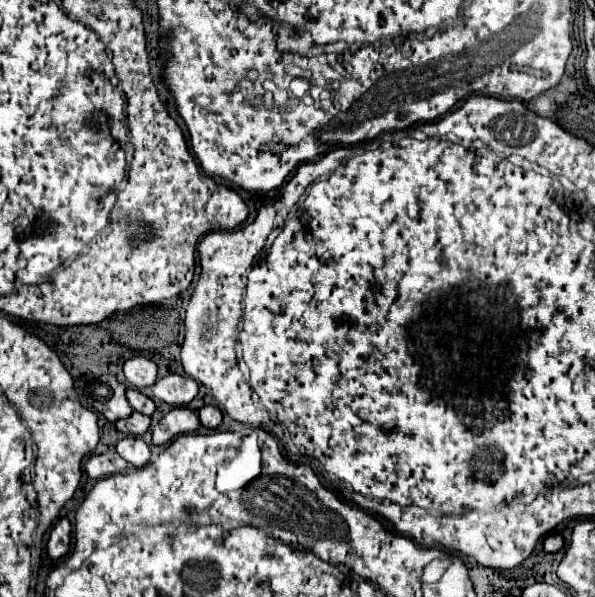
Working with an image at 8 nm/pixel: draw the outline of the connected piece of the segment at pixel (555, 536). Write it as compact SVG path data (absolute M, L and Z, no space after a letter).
M551 533L551 535L547 535L545 541L543 541L543 551L545 551L545 553L557 553L561 547L563 547L563 537L561 537L561 533Z

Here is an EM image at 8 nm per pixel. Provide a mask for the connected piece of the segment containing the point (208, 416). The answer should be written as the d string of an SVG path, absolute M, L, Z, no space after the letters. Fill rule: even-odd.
M207 405L207 407L201 407L201 409L199 409L199 419L201 419L201 425L203 425L203 427L215 429L215 427L221 423L223 413L221 413L217 407Z

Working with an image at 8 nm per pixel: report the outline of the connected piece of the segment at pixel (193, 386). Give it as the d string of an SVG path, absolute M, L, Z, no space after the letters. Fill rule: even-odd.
M167 375L153 385L153 395L173 407L183 407L197 395L199 387L189 375Z

